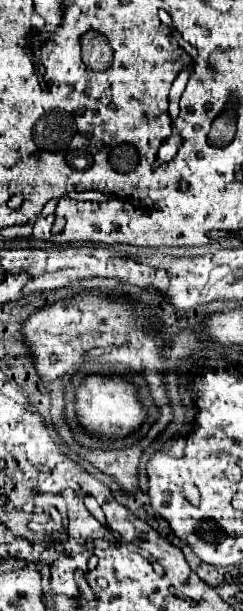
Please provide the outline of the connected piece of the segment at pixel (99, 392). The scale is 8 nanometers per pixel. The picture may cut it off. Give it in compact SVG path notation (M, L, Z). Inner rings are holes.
M89 376L83 380L81 388L77 390L77 414L81 424L89 428L91 432L103 434L107 438L117 438L117 436L127 436L139 430L147 412L141 408L135 388L129 382L121 378Z

